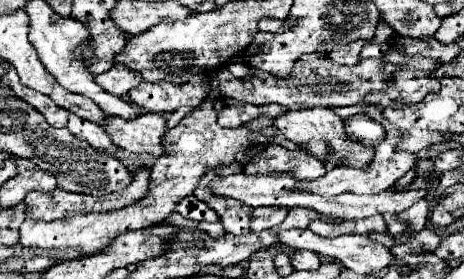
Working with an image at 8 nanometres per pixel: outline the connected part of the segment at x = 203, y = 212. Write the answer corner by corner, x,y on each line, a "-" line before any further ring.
181,201
181,205
177,205
177,211
193,221
209,221
209,223
219,223
217,213
213,213
213,209
209,209
209,205
185,205
185,201

